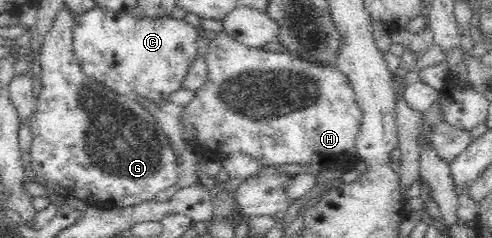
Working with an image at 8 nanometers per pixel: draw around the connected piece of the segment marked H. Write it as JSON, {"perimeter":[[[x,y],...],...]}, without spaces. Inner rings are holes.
{"perimeter":[[[226,32],[216,33],[215,37],[210,40],[208,51],[205,54],[205,62],[207,64],[207,80],[205,84],[193,91],[193,97],[188,105],[183,107],[183,115],[179,121],[179,125],[194,127],[194,137],[189,143],[192,149],[200,149],[200,151],[213,151],[219,156],[225,157],[234,153],[246,153],[258,162],[264,168],[277,168],[281,165],[302,165],[306,167],[306,174],[317,176],[323,171],[345,171],[345,167],[351,161],[351,158],[357,157],[356,141],[362,126],[362,110],[358,109],[358,102],[354,96],[354,89],[348,77],[339,70],[334,64],[314,64],[284,52],[269,52],[262,48],[250,48],[242,45],[232,39]]]}

